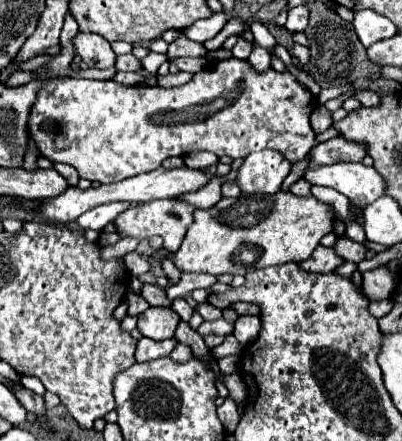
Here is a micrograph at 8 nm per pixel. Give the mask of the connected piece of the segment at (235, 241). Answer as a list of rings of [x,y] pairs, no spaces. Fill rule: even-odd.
[[[279,191],[273,195],[251,193],[239,199],[223,199],[213,209],[197,209],[195,221],[187,229],[181,249],[173,255],[175,265],[181,271],[209,273],[209,275],[245,275],[249,265],[233,261],[233,255],[243,245],[255,245],[261,249],[259,259],[253,267],[271,267],[289,261],[305,261],[311,257],[321,237],[333,231],[335,209],[327,203],[317,201],[313,195],[297,197],[289,191]]]

